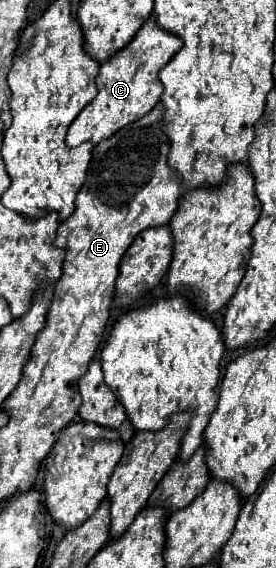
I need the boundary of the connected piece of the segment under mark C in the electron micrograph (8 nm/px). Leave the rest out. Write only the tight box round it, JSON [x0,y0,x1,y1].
[66,16,182,148]

